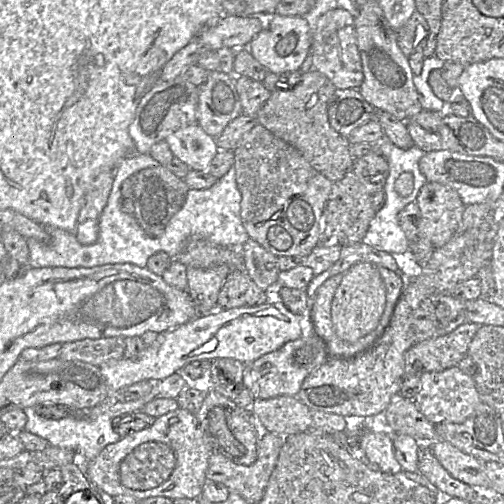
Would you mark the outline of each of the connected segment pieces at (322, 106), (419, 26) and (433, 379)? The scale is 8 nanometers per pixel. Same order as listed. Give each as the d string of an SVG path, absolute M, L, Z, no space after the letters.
M311 69L302 74L299 83L292 89L271 92L270 98L263 104L256 115L259 125L262 125L272 134L299 150L307 162L331 182L341 180L351 171L354 163L350 155L351 144L347 137L337 133L328 121L327 105L335 90L336 88L332 82L324 74Z
M415 11L410 19L396 31L399 48L406 57L423 53L429 34L429 27L424 17Z
M457 366L439 372L425 372L420 376L421 389L414 399L418 410L432 424L457 424L464 422L481 402L473 377Z

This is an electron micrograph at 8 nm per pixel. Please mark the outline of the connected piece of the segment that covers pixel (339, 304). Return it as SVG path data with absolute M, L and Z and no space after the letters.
M359 263L348 269L339 284L331 305L331 318L336 335L343 341L355 342L378 325L385 308L385 286L378 267Z

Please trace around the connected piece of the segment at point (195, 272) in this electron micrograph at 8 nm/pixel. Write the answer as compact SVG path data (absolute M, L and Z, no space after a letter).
M226 265L208 269L187 267L186 272L187 291L197 316L205 316L216 310L219 291L231 269Z

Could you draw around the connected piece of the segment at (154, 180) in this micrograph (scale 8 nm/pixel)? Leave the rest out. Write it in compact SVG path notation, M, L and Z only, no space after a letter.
M164 166L150 167L128 177L121 185L120 207L134 215L141 228L152 237L162 235L170 218L183 206L189 188L184 180L175 176Z

